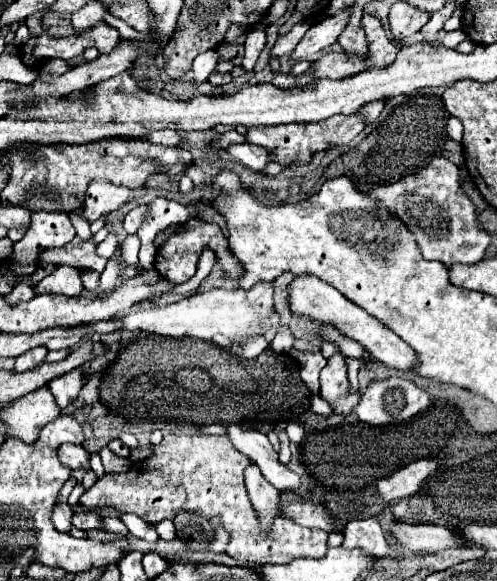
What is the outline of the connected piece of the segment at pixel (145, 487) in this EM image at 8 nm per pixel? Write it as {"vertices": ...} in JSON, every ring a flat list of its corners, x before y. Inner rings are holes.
{"vertices":[[170,434,154,446,150,458,134,462,124,474,104,474,96,484,84,492,80,504,90,508,112,506,120,512,134,512,150,524,158,524,164,518,174,518,180,510,202,514,204,518,220,518,232,538,230,556,240,564,288,564,294,558,324,558,328,552,328,532,316,528,304,528,282,516,270,524,270,532,262,532,258,514,250,504,244,486,244,468,250,464,248,456,242,456,230,444,228,436,186,436]]}

